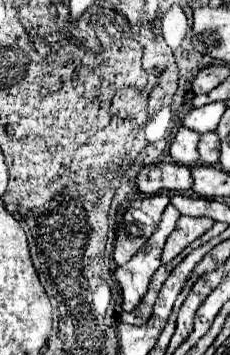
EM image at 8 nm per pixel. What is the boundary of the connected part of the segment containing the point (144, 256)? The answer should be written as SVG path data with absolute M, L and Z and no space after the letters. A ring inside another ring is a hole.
M169 203L163 213L163 219L161 219L157 231L151 235L147 247L143 247L127 265L117 267L115 281L121 285L121 291L123 291L123 305L121 305L123 311L133 311L139 307L145 291L149 289L149 279L161 267L163 245L165 245L167 237L171 235L171 231L175 229L175 223L179 217L181 217L181 213L177 211L177 207L173 207Z

